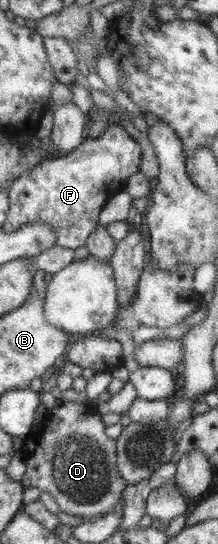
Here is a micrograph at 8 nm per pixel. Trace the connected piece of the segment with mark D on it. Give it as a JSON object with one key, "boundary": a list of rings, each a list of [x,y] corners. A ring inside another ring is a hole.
{"boundary":[[[59,400],[47,413],[48,417],[42,421],[43,432],[37,436],[38,446],[33,454],[24,461],[25,473],[20,480],[21,486],[25,489],[33,487],[39,492],[50,494],[59,506],[59,511],[85,520],[113,511],[115,506],[121,502],[121,494],[127,483],[119,477],[117,471],[115,440],[103,433],[105,428],[101,423],[103,419],[97,414],[95,406]]]}

